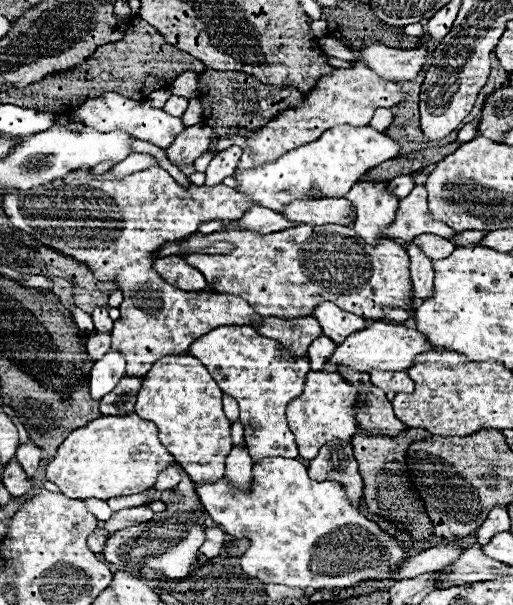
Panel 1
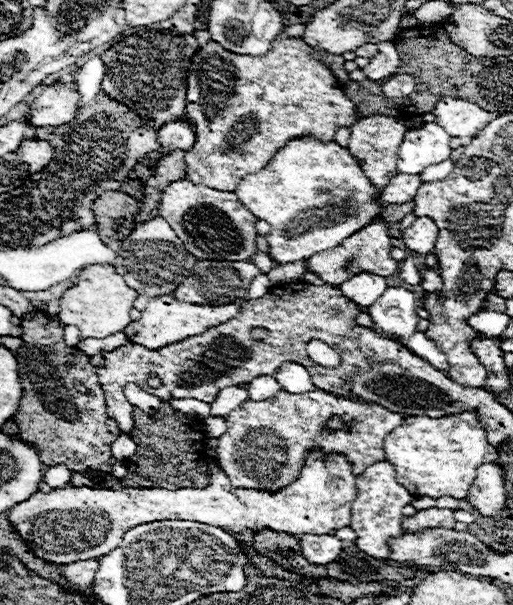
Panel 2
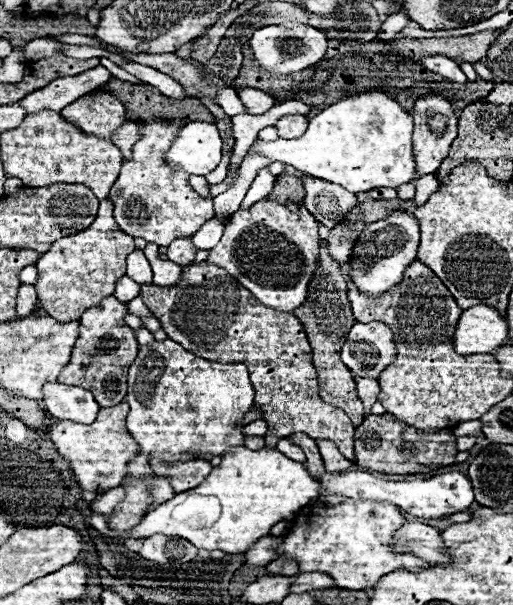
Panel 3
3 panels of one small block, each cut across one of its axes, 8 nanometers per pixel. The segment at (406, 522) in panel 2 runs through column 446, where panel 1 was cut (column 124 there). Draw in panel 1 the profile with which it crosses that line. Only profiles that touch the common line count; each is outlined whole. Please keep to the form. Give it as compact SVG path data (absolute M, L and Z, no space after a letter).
M138 506L138 508L126 508L116 512L108 522L106 522L106 534L112 534L116 530L128 528L128 526L136 526L142 522L148 522L154 518L154 512L146 506Z

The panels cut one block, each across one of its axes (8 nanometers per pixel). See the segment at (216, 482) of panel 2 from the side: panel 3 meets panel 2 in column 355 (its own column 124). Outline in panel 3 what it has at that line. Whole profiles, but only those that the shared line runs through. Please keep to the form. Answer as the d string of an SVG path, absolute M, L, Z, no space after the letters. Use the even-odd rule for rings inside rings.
M168 338L140 346L128 372L126 400L130 404L126 426L140 450L128 462L124 480L146 482L152 496L150 510L154 510L154 506L172 498L174 490L168 478L154 474L150 460L160 458L166 464L198 458L212 460L214 456L224 456L230 448L244 446L242 420L254 406L254 388L244 364L220 364L198 358ZM122 484L122 486L118 486L118 488L112 488L112 490L100 494L90 506L92 506L92 510L94 510L96 514L100 514L104 520L110 520L114 508L124 500L124 494L126 494L126 490L124 490L124 484Z

